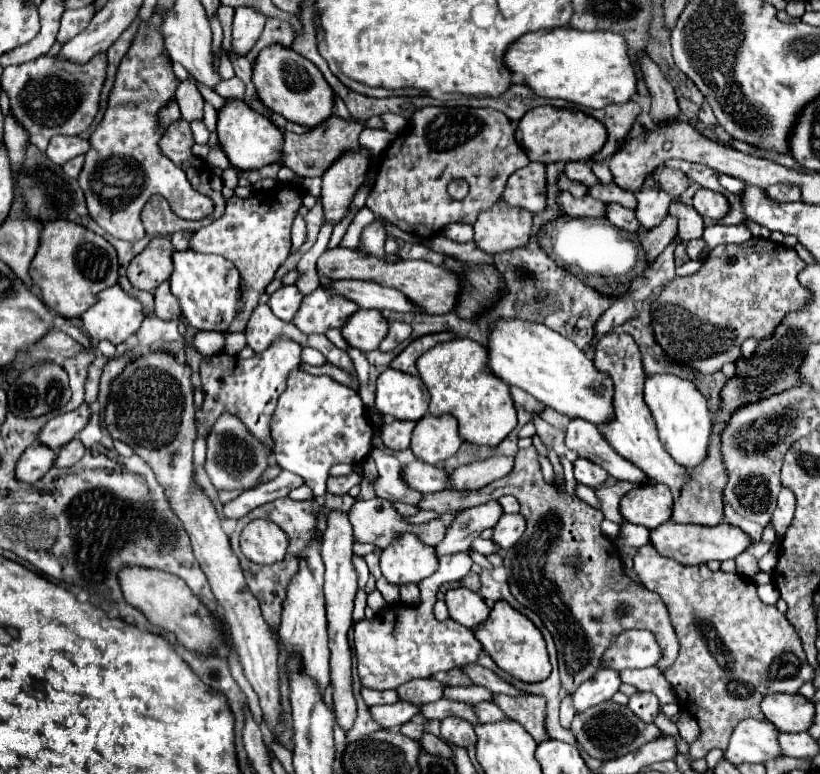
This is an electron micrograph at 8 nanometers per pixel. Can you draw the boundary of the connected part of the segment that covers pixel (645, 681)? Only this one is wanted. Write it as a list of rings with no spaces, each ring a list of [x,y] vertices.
[[[656,666],[641,672],[638,670],[622,670],[620,672],[620,680],[624,684],[636,686],[638,690],[654,692],[658,696],[660,704],[668,704],[668,702],[674,702],[676,700],[673,688],[667,682],[664,674]]]

